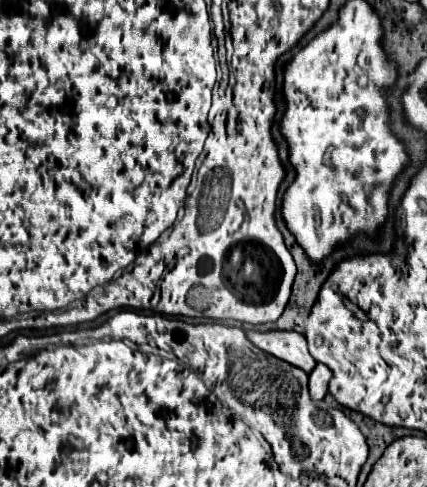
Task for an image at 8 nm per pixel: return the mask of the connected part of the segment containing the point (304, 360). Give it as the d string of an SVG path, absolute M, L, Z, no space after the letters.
M249 330L247 338L263 352L273 354L275 358L285 360L305 372L311 372L317 364L307 350L305 336L299 332L281 332L281 330L255 332L255 330Z

